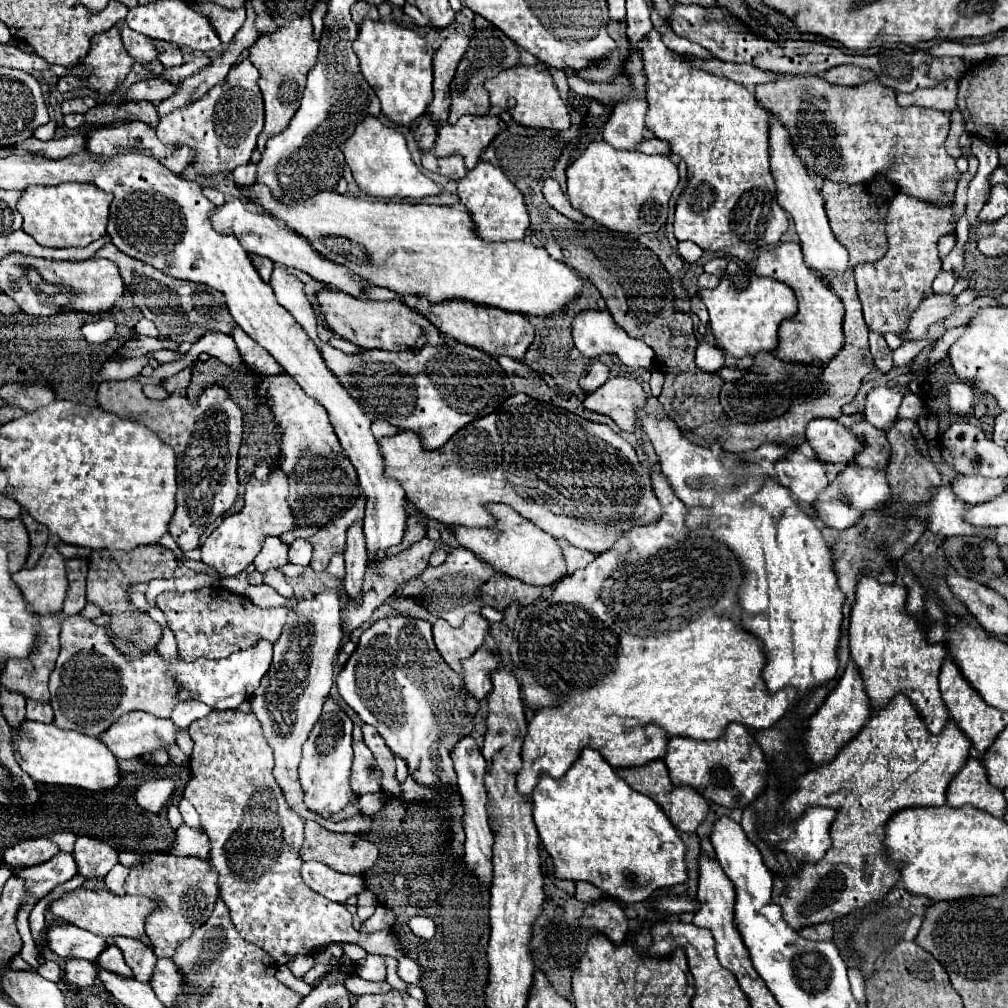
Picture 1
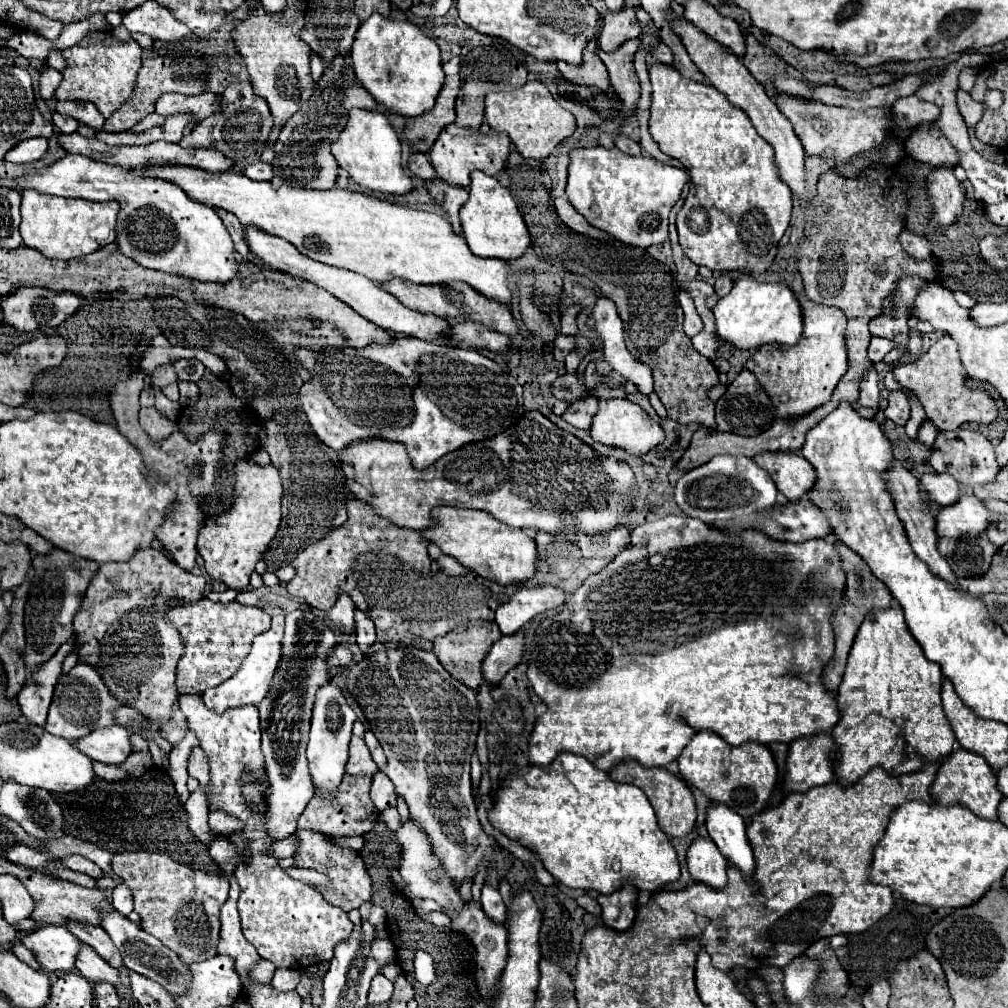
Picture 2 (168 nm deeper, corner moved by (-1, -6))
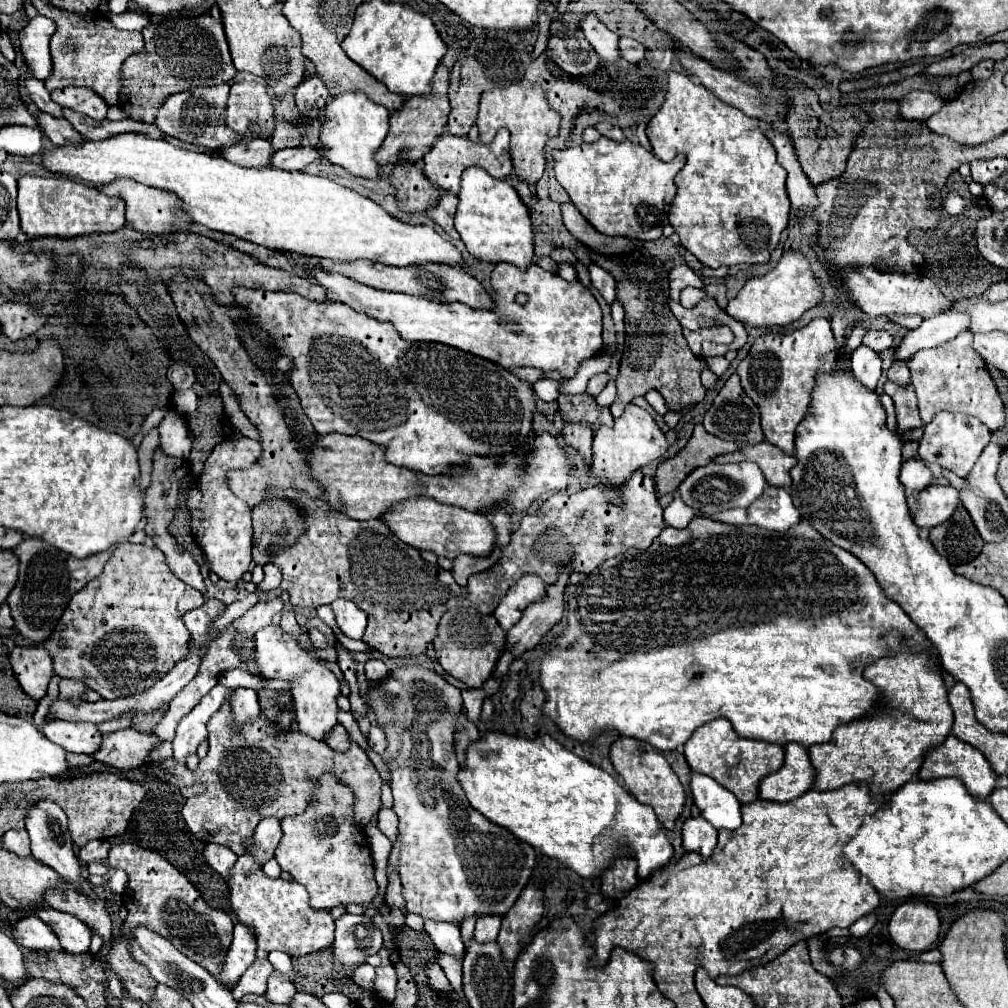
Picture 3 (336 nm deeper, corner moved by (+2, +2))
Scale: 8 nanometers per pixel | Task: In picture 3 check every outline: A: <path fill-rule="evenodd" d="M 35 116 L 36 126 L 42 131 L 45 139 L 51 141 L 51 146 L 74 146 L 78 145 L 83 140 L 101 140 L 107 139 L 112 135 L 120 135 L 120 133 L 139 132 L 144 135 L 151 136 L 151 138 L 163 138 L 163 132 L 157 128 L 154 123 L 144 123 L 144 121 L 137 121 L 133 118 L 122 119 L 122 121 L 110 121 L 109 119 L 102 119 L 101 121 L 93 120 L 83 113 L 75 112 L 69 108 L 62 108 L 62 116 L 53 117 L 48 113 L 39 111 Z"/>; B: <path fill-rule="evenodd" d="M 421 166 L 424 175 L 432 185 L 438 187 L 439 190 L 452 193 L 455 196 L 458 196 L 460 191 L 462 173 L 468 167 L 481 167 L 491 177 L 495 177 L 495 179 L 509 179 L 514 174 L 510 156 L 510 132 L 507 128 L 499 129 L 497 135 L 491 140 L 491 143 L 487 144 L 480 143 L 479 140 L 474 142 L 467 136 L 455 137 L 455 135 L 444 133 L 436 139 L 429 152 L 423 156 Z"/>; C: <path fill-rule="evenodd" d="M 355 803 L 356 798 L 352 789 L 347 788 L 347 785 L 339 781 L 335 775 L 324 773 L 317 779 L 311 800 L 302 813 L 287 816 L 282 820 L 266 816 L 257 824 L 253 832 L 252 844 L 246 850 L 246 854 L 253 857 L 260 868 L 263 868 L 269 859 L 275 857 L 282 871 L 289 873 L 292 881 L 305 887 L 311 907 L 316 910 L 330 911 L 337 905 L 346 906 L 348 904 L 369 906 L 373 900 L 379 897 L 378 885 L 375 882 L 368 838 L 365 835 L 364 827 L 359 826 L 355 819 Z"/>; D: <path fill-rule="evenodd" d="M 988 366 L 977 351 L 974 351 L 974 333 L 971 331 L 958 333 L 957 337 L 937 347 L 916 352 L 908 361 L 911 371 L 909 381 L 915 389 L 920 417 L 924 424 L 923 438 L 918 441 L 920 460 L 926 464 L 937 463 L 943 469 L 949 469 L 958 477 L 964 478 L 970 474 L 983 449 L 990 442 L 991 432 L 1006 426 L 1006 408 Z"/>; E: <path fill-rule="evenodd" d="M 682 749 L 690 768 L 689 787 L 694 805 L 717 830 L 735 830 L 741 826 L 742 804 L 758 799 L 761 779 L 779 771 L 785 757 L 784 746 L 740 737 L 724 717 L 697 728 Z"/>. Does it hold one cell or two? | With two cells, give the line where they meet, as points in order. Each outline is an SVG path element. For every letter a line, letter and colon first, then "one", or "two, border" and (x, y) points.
A: two, border (62, 115), (73, 127), (84, 139)
B: one
C: two, border (281, 820), (279, 823), (281, 835), (274, 848), (274, 856)
D: two, border (924, 424), (929, 422), (940, 410), (959, 411), (978, 418), (990, 432)
E: two, border (690, 770), (695, 770), (714, 778), (727, 788), (741, 804)

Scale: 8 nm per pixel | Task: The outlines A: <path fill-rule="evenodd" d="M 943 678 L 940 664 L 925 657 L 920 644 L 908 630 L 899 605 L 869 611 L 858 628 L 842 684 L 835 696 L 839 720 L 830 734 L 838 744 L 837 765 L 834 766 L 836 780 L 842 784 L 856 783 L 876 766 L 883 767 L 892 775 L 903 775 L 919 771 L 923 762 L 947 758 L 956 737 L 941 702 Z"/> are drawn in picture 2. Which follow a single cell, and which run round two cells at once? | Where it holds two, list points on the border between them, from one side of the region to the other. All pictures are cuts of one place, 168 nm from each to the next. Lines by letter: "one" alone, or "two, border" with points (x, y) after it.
A: one

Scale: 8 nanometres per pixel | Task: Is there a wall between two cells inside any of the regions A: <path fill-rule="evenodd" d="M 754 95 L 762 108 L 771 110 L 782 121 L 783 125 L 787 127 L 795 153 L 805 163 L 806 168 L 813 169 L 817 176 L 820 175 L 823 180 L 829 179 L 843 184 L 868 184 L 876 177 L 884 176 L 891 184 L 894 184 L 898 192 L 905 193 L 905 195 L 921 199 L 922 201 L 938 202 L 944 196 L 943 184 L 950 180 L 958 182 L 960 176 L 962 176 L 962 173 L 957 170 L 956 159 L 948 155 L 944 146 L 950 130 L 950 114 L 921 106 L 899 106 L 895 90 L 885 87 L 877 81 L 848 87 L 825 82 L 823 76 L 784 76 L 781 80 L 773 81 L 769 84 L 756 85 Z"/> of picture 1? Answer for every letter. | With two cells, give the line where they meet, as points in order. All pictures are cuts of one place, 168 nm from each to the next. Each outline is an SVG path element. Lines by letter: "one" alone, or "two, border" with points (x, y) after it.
A: one

